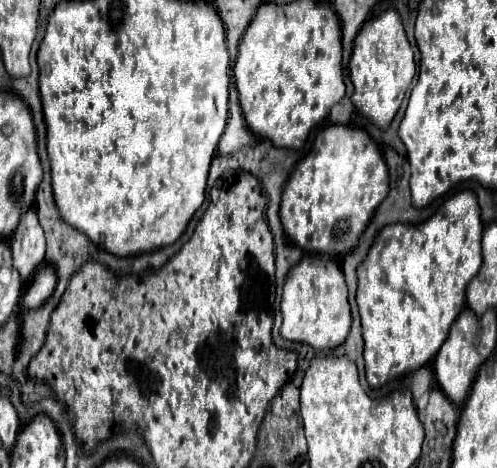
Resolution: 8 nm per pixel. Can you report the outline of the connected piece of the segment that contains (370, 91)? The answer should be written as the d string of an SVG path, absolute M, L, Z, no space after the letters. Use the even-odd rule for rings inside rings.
M387 10L377 18L363 24L357 40L353 44L353 56L349 62L351 82L353 82L353 106L373 120L377 126L387 128L395 118L405 92L409 90L415 76L415 58L407 34L403 30L397 10Z

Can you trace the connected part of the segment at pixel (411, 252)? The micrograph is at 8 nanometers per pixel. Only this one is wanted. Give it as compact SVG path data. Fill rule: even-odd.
M475 192L449 198L430 219L420 224L389 224L373 240L357 268L357 304L365 340L365 372L371 388L421 368L437 354L449 324L465 304L465 288L481 268L481 210Z

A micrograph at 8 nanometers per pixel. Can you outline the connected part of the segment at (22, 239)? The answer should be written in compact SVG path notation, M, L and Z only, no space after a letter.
M35 208L27 210L21 216L19 226L11 236L11 250L13 250L13 266L27 282L45 258L45 232L37 220Z

